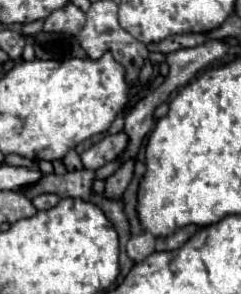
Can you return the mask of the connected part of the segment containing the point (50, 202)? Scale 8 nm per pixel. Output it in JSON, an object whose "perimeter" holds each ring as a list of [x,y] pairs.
{"perimeter":[[[41,194],[37,198],[33,198],[33,204],[37,210],[47,210],[47,208],[53,208],[55,204],[59,202],[59,198],[55,194]]]}

